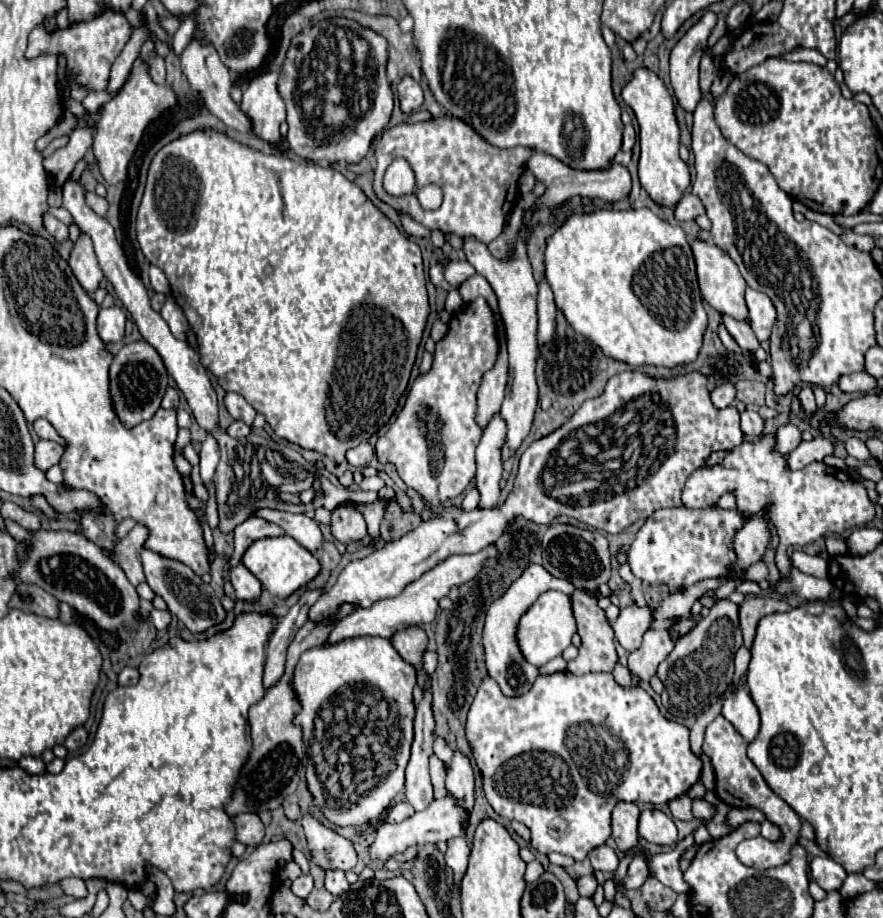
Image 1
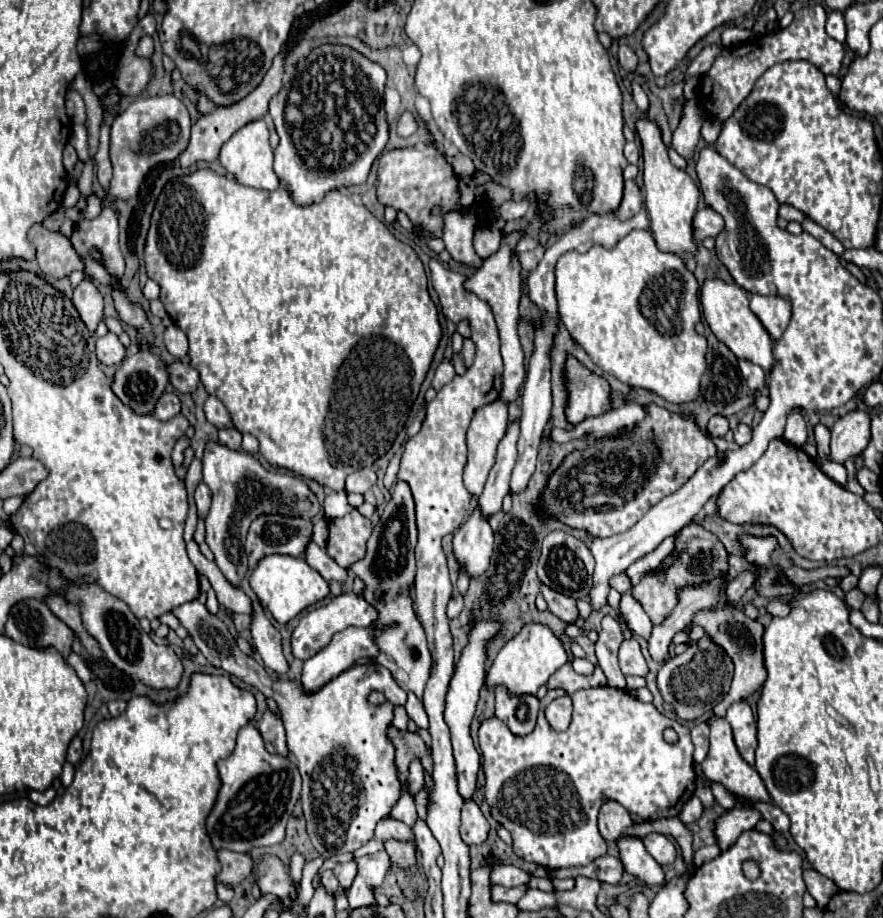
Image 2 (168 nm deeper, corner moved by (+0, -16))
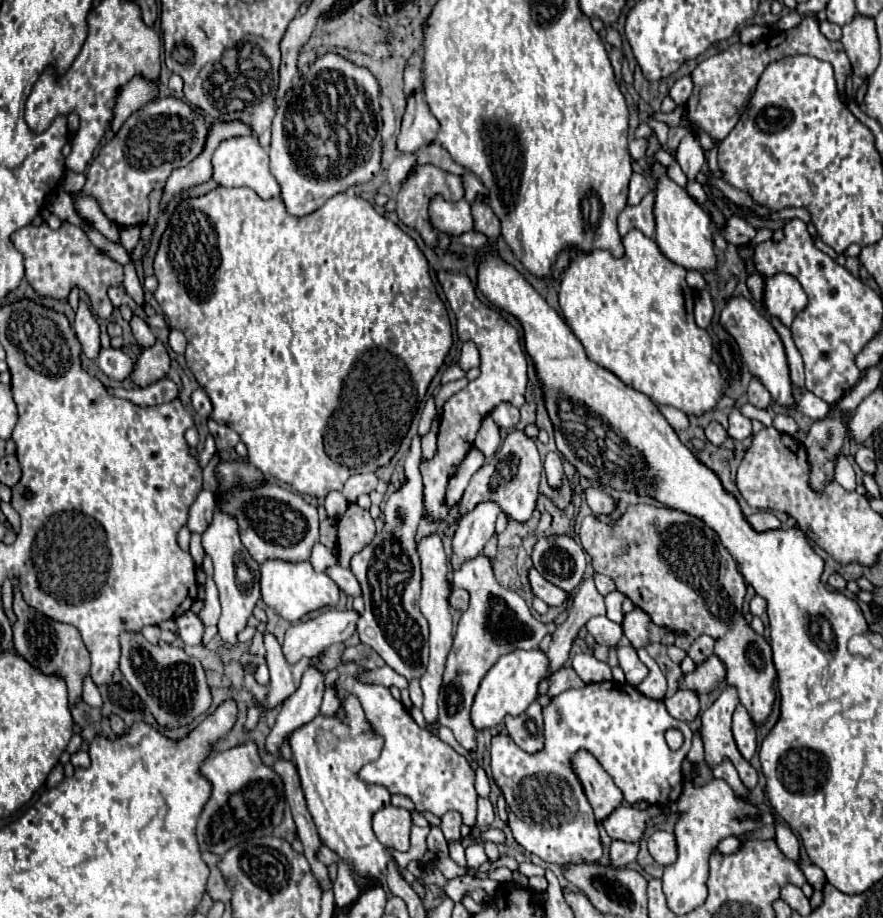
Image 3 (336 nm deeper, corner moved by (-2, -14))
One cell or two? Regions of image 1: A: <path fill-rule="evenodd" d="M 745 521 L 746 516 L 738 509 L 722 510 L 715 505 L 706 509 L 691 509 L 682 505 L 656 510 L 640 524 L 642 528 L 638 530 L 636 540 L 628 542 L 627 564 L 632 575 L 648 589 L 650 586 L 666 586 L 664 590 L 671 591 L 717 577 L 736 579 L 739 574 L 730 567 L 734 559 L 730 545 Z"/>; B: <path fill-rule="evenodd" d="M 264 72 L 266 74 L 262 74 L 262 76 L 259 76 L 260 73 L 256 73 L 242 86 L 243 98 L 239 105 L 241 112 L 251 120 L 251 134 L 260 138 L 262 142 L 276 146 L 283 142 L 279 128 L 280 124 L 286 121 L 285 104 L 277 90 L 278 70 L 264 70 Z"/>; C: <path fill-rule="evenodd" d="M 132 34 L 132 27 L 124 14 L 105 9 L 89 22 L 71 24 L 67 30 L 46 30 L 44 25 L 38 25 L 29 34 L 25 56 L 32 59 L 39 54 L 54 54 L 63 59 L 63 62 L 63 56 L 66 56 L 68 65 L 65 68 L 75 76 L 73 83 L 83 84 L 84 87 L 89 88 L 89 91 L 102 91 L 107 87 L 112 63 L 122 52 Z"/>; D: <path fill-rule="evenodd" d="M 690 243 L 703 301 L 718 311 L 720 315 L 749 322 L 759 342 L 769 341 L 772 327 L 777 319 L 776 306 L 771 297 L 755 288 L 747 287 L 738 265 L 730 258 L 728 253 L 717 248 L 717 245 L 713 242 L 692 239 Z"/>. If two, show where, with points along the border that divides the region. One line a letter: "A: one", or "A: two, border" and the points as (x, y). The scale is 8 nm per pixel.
A: one
B: one
C: one
D: two, border (746, 286), (744, 300), (748, 310), (749, 321)

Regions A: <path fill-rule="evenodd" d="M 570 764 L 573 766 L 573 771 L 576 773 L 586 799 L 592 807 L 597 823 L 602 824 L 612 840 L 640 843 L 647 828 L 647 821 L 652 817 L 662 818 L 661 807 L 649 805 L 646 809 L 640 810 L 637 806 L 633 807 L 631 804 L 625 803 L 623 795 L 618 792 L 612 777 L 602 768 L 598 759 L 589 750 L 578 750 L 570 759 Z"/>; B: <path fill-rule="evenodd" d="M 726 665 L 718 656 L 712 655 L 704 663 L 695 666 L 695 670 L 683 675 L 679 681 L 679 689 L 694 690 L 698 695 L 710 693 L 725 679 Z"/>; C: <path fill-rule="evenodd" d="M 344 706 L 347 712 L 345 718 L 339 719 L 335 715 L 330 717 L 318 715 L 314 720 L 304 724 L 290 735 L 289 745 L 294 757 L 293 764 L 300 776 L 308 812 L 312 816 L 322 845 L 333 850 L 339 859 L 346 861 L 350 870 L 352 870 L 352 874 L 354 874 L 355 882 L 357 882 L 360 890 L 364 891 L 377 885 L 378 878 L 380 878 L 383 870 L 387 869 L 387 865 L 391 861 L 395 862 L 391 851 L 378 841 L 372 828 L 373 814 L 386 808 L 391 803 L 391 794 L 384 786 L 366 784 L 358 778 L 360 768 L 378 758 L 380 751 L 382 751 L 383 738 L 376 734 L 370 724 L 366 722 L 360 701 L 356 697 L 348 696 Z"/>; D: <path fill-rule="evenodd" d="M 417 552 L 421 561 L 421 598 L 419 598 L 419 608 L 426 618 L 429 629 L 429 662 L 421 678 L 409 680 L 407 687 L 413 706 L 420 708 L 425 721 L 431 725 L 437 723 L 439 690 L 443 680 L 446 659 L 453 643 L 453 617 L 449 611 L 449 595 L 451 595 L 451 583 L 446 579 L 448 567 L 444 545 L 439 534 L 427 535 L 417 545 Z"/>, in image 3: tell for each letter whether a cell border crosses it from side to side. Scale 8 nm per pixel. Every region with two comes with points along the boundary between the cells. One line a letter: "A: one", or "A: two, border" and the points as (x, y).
A: two, border (624, 802), (619, 804), (600, 822)
B: one
C: one
D: two, border (419, 678), (418, 682), (422, 692), (421, 708)

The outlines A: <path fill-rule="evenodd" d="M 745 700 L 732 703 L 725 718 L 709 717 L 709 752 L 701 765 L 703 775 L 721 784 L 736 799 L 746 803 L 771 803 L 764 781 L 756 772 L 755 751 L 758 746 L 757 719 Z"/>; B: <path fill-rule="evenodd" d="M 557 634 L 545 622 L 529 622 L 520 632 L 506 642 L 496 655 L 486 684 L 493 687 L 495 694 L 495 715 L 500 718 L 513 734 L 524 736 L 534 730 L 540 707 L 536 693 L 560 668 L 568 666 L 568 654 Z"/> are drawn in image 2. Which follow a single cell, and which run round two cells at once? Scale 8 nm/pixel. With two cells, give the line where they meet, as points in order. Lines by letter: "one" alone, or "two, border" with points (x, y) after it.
A: two, border (725, 718), (731, 730), (737, 751), (753, 767)
B: two, border (494, 688), (496, 686), (505, 686), (513, 694), (533, 693), (535, 695)

